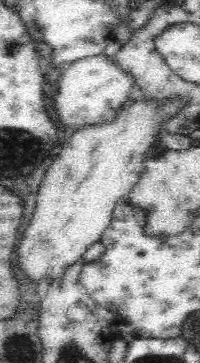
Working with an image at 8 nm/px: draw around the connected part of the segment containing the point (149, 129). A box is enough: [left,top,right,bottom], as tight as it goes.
[17,100,181,285]

